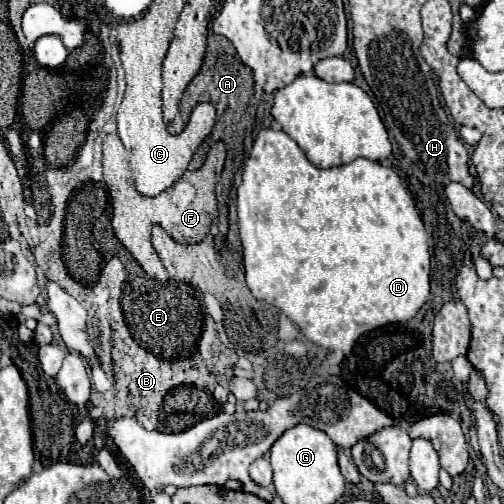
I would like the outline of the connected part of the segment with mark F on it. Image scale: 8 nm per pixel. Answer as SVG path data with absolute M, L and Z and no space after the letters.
M107 134L103 138L103 180L111 194L111 206L113 206L113 232L121 240L121 244L135 256L135 260L141 264L141 268L155 280L167 282L169 274L165 266L161 264L159 256L155 254L155 248L151 243L151 229L155 224L161 224L163 230L179 244L197 244L201 242L207 232L211 230L211 224L217 218L217 198L215 194L216 182L222 173L226 159L226 149L222 142L213 144L207 154L205 164L195 172L185 172L171 188L163 191L155 197L143 196L135 190L129 170L129 154L125 146L121 144L119 136Z

